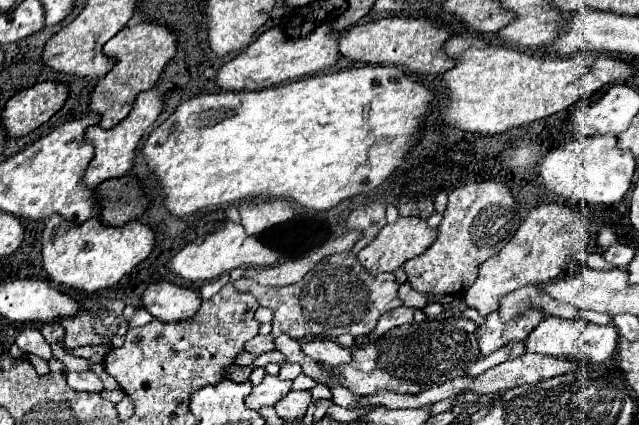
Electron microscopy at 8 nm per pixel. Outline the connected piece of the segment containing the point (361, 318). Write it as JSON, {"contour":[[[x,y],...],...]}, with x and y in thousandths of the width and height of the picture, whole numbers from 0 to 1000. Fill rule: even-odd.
{"contour":[[[581,475],[574,485],[556,489],[546,499],[540,518],[540,546],[559,541],[565,546],[565,560],[559,574],[534,598],[521,598],[509,612],[502,612],[468,668],[455,673],[408,673],[393,654],[377,654],[368,668],[368,678],[377,687],[390,687],[402,701],[408,720],[427,725],[427,791],[452,786],[462,800],[471,800],[477,791],[496,791],[496,795],[518,795],[524,800],[534,786],[552,786],[552,791],[574,791],[581,772],[587,772],[593,744],[606,729],[631,720],[621,682],[624,668],[618,664],[615,645],[581,645],[574,640],[562,612],[559,593],[571,584],[593,536],[599,536],[603,518],[603,485],[593,475]]]}

